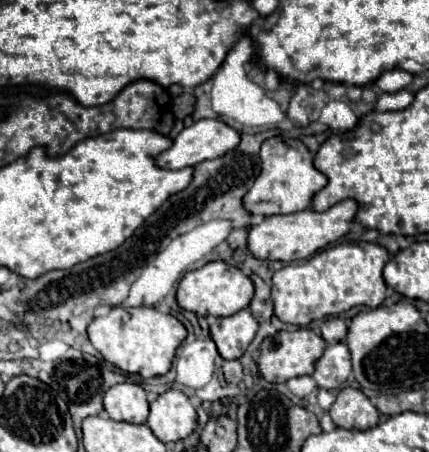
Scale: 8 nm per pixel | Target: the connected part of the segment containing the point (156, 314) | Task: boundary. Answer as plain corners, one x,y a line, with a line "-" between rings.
114,307
106,317
96,317
90,323
88,337
108,363
124,373
140,373
150,379
170,371
176,349
186,339
186,327
176,317
152,307

